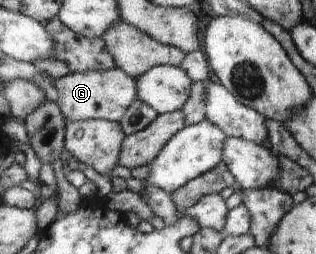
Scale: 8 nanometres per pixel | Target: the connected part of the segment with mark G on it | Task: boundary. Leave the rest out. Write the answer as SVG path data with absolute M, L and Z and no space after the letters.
M118 67L110 70L91 70L91 72L71 72L55 80L59 92L59 104L65 117L71 121L104 119L120 123L125 110L137 99L137 80Z

